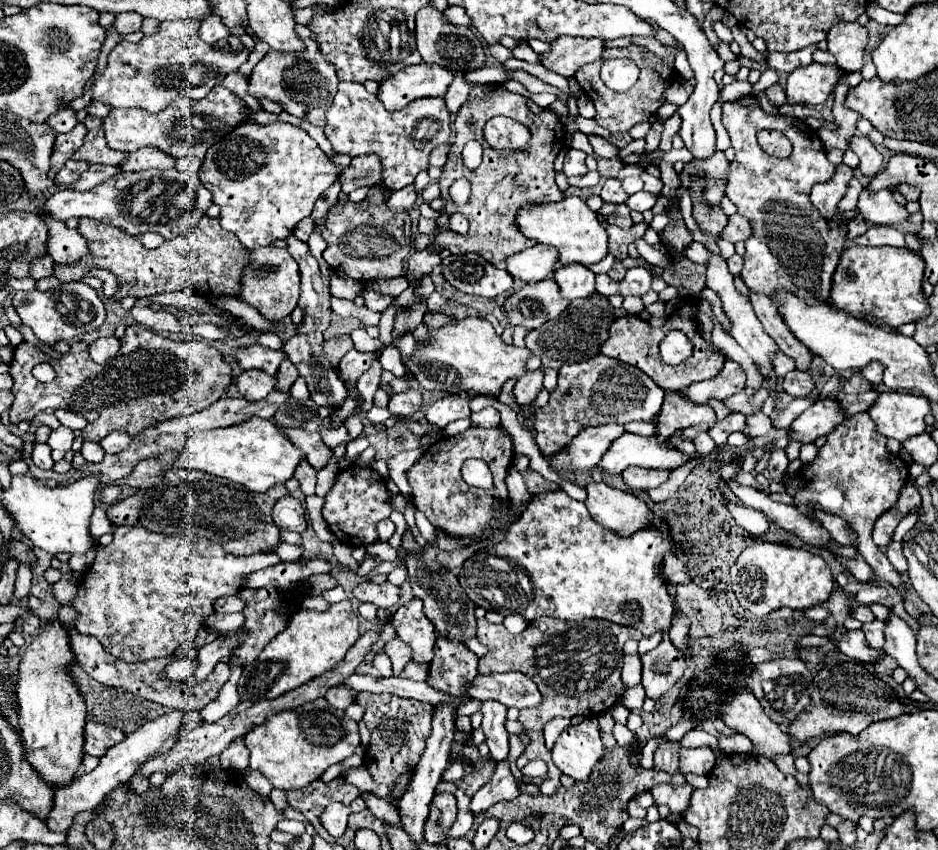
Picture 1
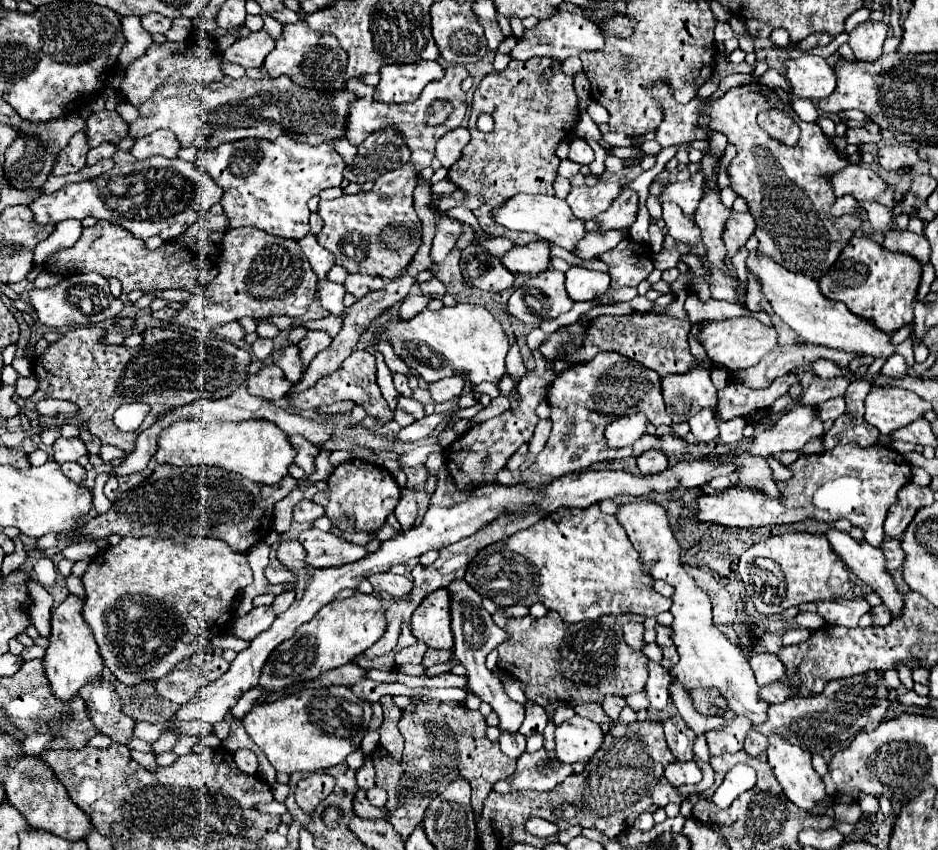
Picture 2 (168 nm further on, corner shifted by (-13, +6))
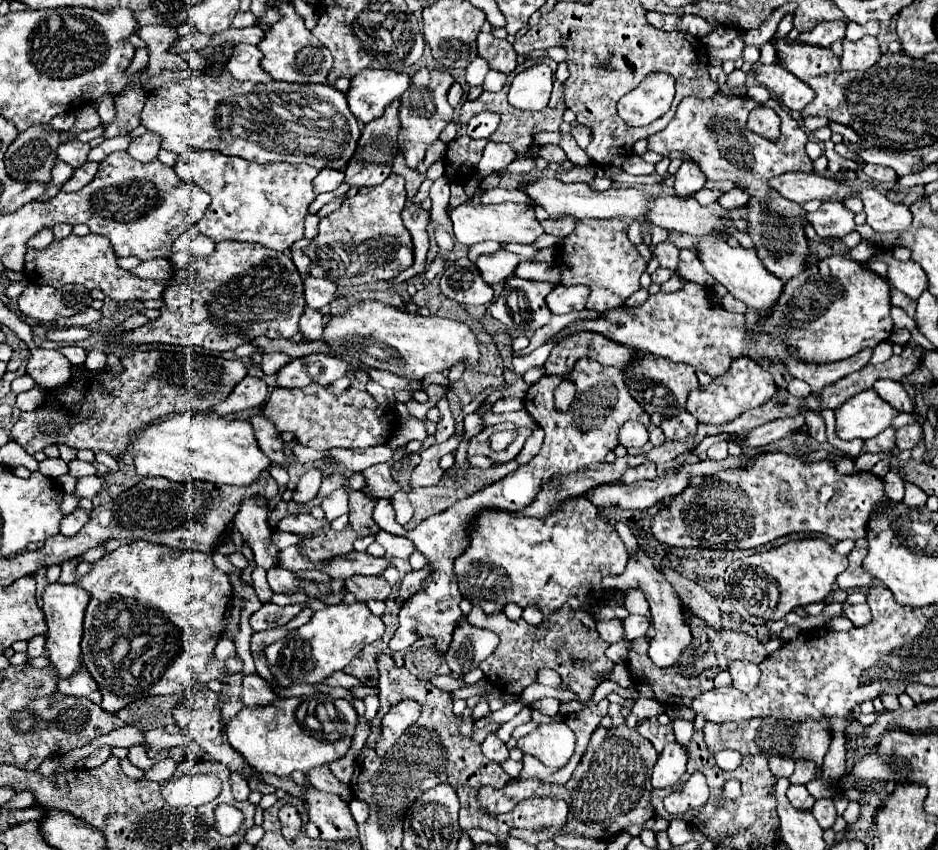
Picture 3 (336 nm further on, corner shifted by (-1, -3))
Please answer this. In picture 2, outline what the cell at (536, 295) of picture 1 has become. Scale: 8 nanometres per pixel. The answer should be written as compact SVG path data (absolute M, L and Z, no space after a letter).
M551 267L533 275L509 297L509 315L523 323L541 325L543 321L551 321L561 313L567 313L573 307L573 301L565 293L563 281L565 275Z

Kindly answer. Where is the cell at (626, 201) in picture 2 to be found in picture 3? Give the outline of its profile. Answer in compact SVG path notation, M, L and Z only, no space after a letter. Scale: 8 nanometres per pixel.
M585 218L577 222L577 228L565 238L563 254L557 258L557 266L563 270L561 284L585 284L591 288L587 308L605 312L613 306L625 304L625 300L639 290L639 278L647 268L647 262L637 252L637 246L627 238L627 222L621 218Z

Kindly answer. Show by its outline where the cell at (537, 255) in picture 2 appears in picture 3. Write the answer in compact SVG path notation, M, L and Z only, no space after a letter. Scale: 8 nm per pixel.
M497 250L493 254L483 254L477 258L477 268L483 276L483 280L487 284L501 284L505 280L509 280L515 274L517 264L521 262L521 258L509 250Z

